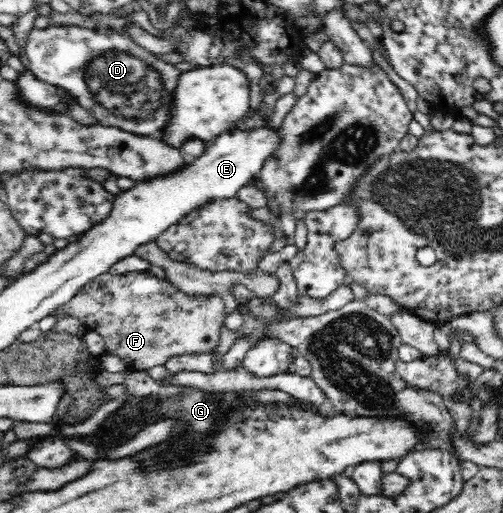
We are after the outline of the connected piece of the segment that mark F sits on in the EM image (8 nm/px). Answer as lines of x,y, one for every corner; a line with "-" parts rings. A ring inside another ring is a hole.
133,271
123,275
105,273
62,306
56,313
77,317
89,329
98,331
105,340
105,352
121,358
130,369
144,370
164,365
169,358
181,355
211,355
219,343
223,327
225,303
219,296
189,295
177,289
167,279
159,279
148,271

